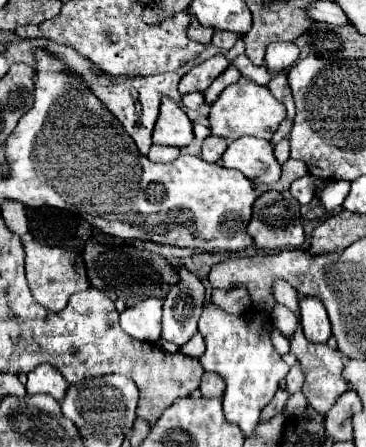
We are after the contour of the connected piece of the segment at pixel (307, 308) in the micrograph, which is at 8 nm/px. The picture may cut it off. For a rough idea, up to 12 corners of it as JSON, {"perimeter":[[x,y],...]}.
{"perimeter":[[317,297],[301,299],[307,339],[327,343],[331,323]]}

